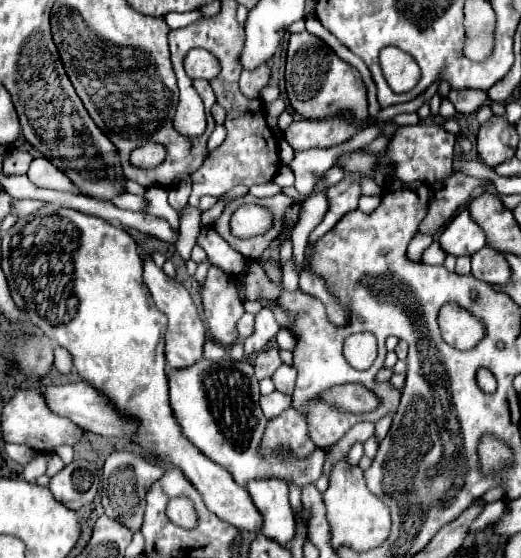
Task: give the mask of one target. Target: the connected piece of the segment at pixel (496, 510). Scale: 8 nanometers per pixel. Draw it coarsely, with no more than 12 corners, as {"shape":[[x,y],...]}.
{"shape":[[504,499],[486,503],[482,517],[474,521],[472,531],[500,519]]}

